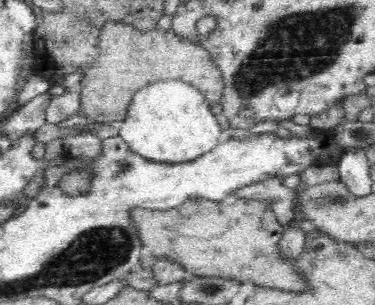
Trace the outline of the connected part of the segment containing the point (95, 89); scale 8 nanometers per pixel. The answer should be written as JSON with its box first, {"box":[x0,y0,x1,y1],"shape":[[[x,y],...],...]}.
{"box":[80,23,225,125],"shape":[[[106,23],[99,32],[99,56],[83,74],[81,80],[81,110],[80,113],[98,123],[111,123],[119,125],[127,117],[133,96],[145,86],[163,80],[182,80],[191,84],[204,95],[208,104],[219,103],[225,87],[221,70],[214,63],[209,52],[190,42],[181,39],[172,30],[161,28],[142,30],[133,24]]]}

